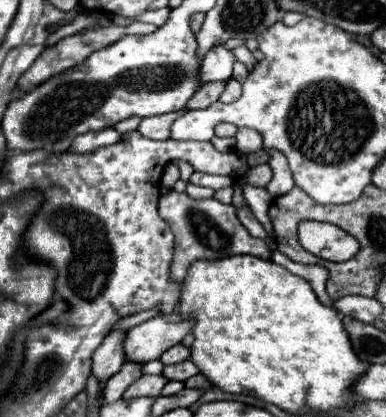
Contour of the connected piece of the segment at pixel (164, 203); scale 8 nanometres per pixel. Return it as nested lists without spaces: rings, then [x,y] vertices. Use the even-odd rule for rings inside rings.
[[[168,191],[160,197],[158,205],[160,217],[168,223],[172,229],[176,243],[174,243],[174,259],[172,259],[172,279],[178,283],[184,279],[186,269],[190,267],[192,261],[196,259],[220,259],[220,257],[230,257],[230,255],[256,255],[260,259],[270,257],[270,239],[256,239],[242,227],[242,223],[236,219],[234,205],[224,205],[216,199],[192,199],[186,193],[178,191]]]

